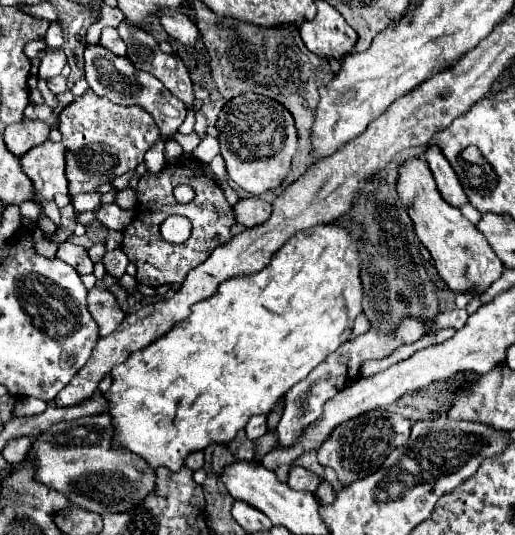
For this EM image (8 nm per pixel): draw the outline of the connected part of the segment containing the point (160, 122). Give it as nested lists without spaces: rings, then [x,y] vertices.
[[[87,44],[87,48],[85,48],[85,78],[89,82],[89,88],[97,96],[105,96],[115,104],[139,104],[153,116],[155,124],[159,126],[161,138],[145,154],[145,166],[147,166],[147,172],[159,174],[167,164],[167,160],[163,156],[165,142],[173,138],[173,134],[185,120],[185,114],[187,114],[185,104],[179,98],[175,98],[157,78],[153,78],[153,74],[145,74],[145,72],[137,70],[133,66],[133,62],[129,62],[129,58],[125,58],[125,56],[109,54],[109,50],[105,50],[105,46],[101,46],[101,44]]]

